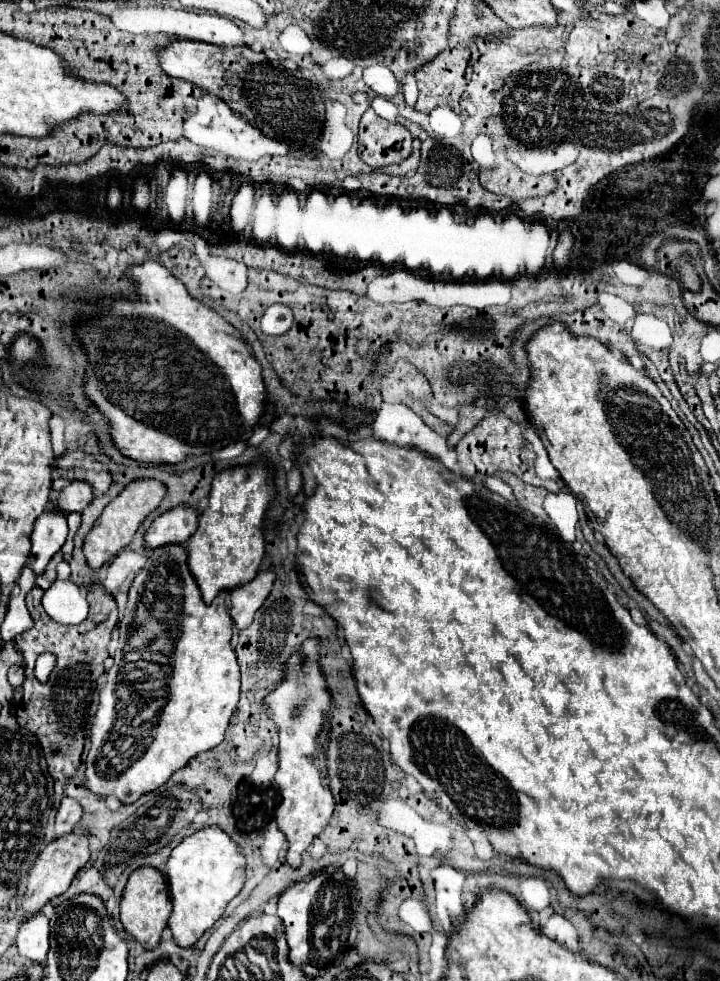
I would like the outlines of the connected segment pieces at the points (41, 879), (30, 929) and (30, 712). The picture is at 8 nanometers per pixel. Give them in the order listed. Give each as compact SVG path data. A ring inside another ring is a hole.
M64 834L56 840L52 840L36 858L32 870L30 870L30 878L28 878L28 890L26 896L22 898L18 912L22 916L30 916L34 912L38 912L48 900L64 894L70 886L70 882L74 880L74 876L84 868L84 864L90 860L90 846L88 846L88 834Z
M36 914L34 918L26 920L20 926L20 932L16 936L18 952L34 962L46 962L46 954L50 948L50 926L48 918L42 914Z
M90 584L86 586L88 592L88 604L90 614L82 624L76 626L60 626L56 620L46 616L42 608L42 588L34 586L26 594L28 610L34 618L34 628L28 632L22 632L14 638L14 642L20 646L24 656L24 684L20 688L14 688L14 696L20 696L20 712L14 710L16 720L22 728L28 728L28 724L34 720L34 732L40 740L40 746L44 750L48 770L52 770L52 778L56 778L56 798L54 798L54 810L58 810L60 800L64 798L64 788L72 776L76 776L80 764L82 764L82 750L84 742L88 740L88 726L90 716L88 710L92 706L92 700L98 692L96 680L104 674L104 658L108 656L108 642L110 632L118 624L118 606L112 594L106 592L102 584ZM42 652L50 652L56 656L56 666L48 678L48 682L40 682L34 676L34 662Z

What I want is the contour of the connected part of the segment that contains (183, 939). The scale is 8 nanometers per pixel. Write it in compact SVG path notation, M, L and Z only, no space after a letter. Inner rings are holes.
M206 826L186 836L170 854L164 876L174 904L168 926L176 944L192 946L224 914L228 902L242 890L246 880L246 856L220 826Z

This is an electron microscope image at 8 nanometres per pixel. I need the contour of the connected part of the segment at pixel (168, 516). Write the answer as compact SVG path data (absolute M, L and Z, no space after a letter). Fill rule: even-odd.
M184 504L174 506L172 510L164 512L152 522L152 526L146 532L146 546L156 548L168 542L184 544L196 532L196 526L198 526L196 508L188 508Z

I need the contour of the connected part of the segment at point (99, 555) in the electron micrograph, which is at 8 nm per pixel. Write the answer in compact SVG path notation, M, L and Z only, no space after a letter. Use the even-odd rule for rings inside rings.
M140 478L140 480L132 480L130 484L126 484L126 488L104 508L102 516L96 520L94 528L84 538L84 554L86 554L88 564L92 568L98 568L104 562L112 560L124 546L128 546L132 542L138 526L144 522L144 518L154 508L158 508L158 504L162 502L164 496L166 496L166 486L154 478Z

